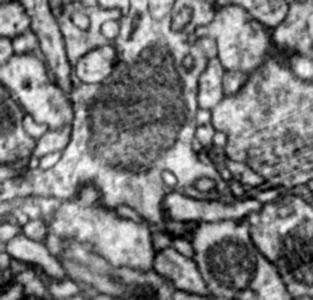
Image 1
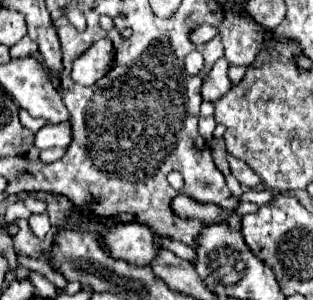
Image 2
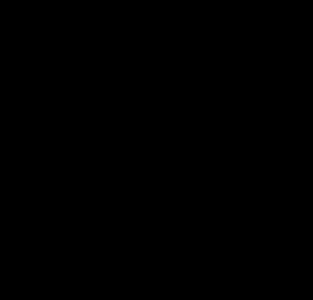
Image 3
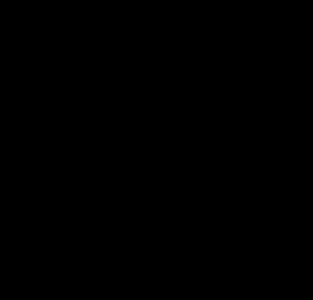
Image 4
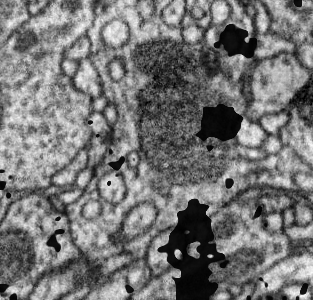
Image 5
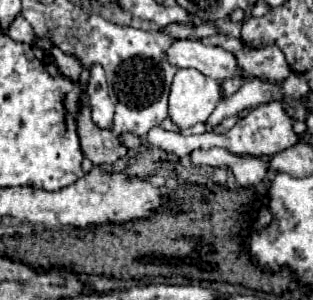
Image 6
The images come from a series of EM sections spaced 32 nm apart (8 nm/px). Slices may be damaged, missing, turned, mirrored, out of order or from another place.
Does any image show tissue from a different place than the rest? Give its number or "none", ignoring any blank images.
6

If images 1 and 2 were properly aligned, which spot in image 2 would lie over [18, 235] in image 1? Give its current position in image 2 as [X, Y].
[22, 234]

